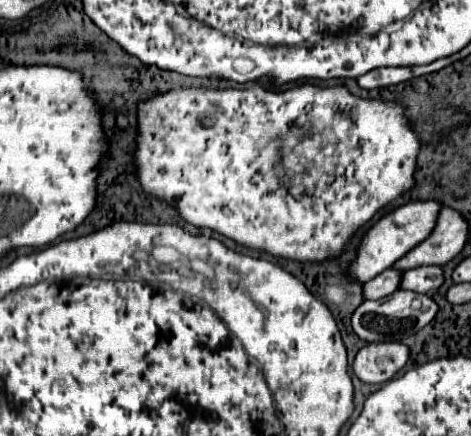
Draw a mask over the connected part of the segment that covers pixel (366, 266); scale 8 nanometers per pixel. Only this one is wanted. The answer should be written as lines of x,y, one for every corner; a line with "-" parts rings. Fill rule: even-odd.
416,201
416,203
408,203
402,205
398,209
394,209
392,213
384,215
362,239
358,257
354,261
354,265
350,267
350,275
356,277
360,283
370,281
372,277
376,277
378,273
386,271
388,267
392,267
398,259
402,259
410,249
414,249
418,243
424,241
424,237
430,237
430,233
434,231
436,225
436,217
440,213
444,205
438,205
438,201

